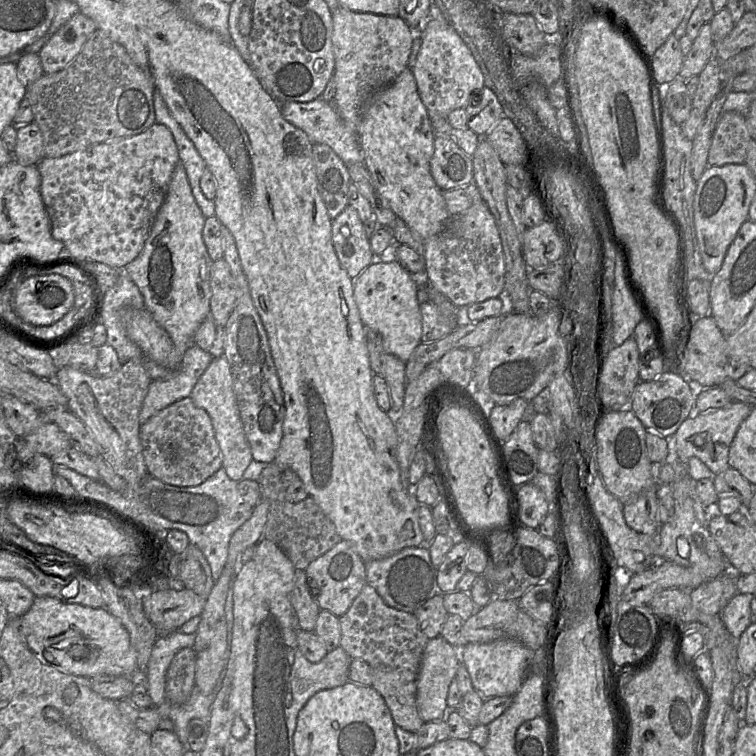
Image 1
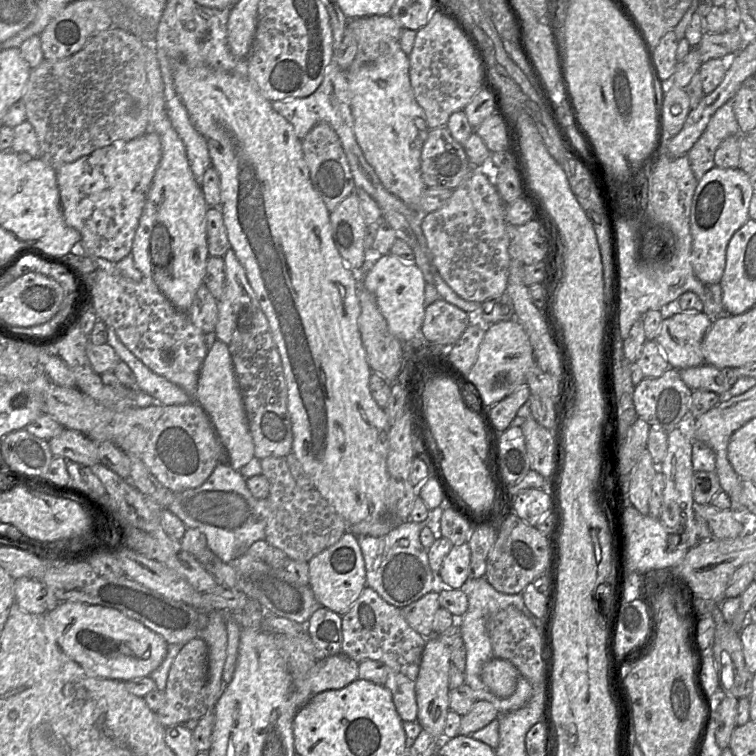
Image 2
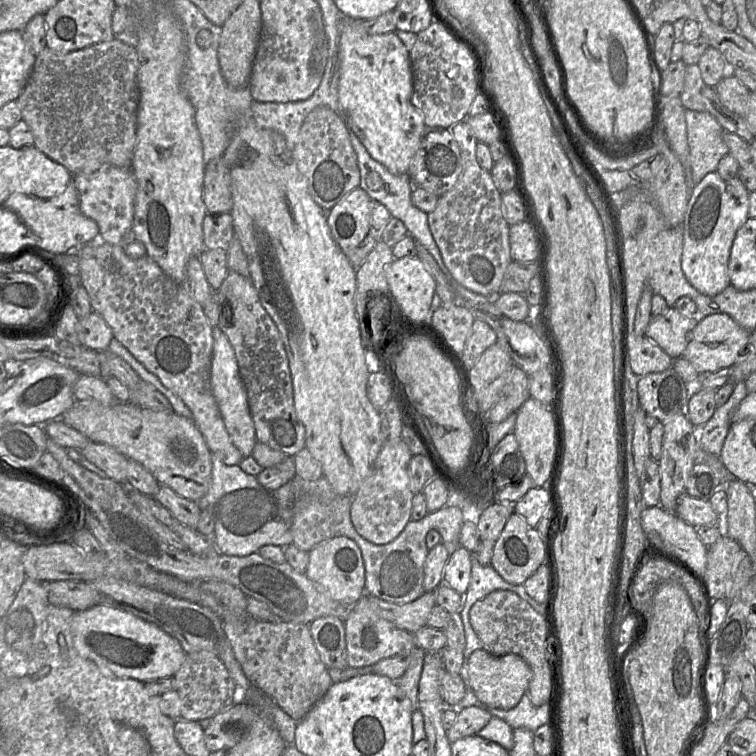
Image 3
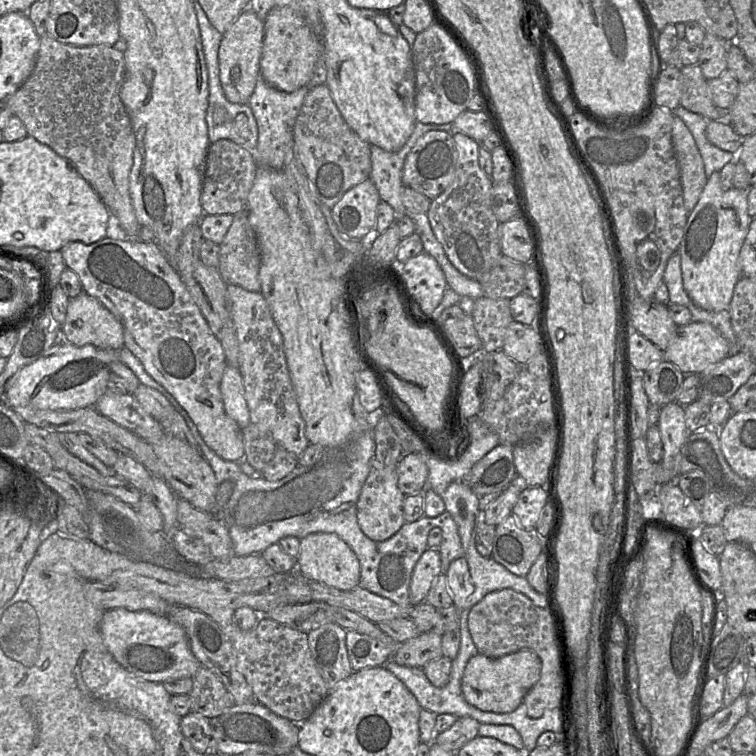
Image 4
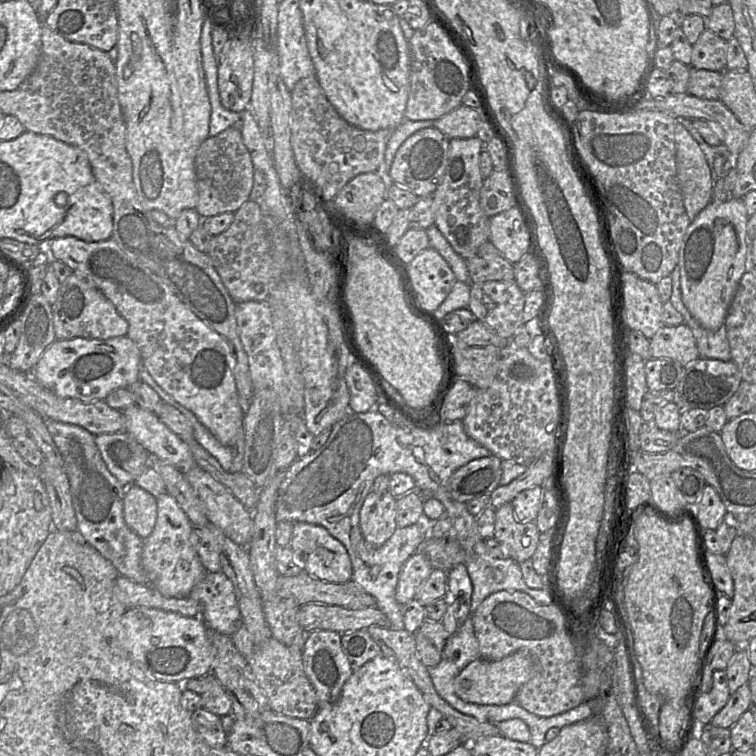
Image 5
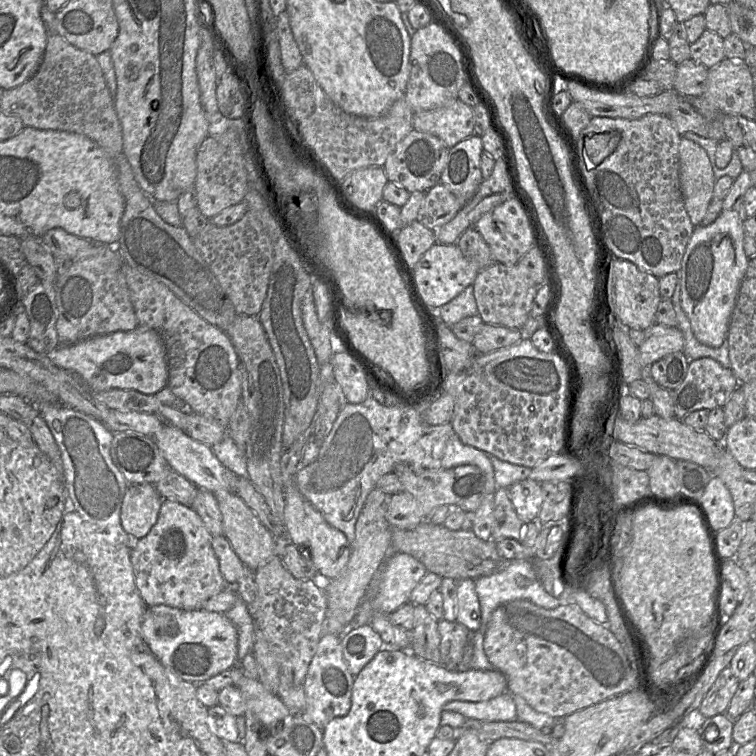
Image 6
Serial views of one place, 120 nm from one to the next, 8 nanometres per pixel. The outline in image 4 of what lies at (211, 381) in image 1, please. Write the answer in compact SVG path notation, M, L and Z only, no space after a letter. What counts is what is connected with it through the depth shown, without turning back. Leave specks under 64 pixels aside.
M227 365L221 382L220 392L226 414L235 420L241 429L250 422L250 411L245 397L245 388L238 368Z

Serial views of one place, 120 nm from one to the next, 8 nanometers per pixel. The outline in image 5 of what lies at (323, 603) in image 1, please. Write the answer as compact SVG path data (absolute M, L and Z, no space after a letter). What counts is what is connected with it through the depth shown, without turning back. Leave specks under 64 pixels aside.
M306 522L294 523L290 547L297 565L310 576L334 584L343 584L352 579L352 562L346 547L325 527Z

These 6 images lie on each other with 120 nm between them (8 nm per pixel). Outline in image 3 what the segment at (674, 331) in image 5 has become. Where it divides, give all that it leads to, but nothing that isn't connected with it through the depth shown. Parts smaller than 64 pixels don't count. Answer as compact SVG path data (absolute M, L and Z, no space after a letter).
M718 313L700 318L690 334L682 357L700 373L713 373L733 366L743 355L751 332L739 326L729 315Z

